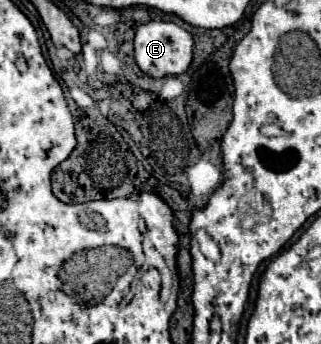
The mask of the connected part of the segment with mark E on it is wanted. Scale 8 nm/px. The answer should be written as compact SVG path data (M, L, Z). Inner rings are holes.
M148 21L136 29L134 35L134 61L150 77L180 75L190 67L192 61L192 35L172 21Z

